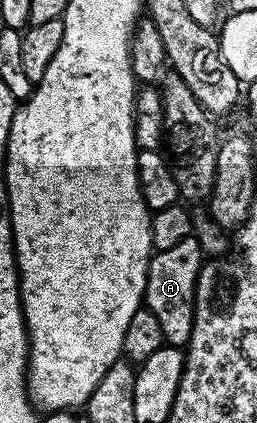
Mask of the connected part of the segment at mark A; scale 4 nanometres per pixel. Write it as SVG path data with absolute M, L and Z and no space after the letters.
M190 237L179 241L172 249L156 252L149 260L147 285L145 286L144 306L155 313L159 325L163 328L163 337L170 347L184 348L191 337L193 328L193 310L195 309L195 289L201 272L203 254L200 241Z

